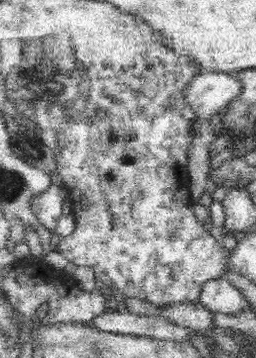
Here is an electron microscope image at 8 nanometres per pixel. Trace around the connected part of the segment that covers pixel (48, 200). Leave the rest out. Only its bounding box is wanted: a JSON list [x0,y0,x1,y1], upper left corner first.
[33,185,69,231]

